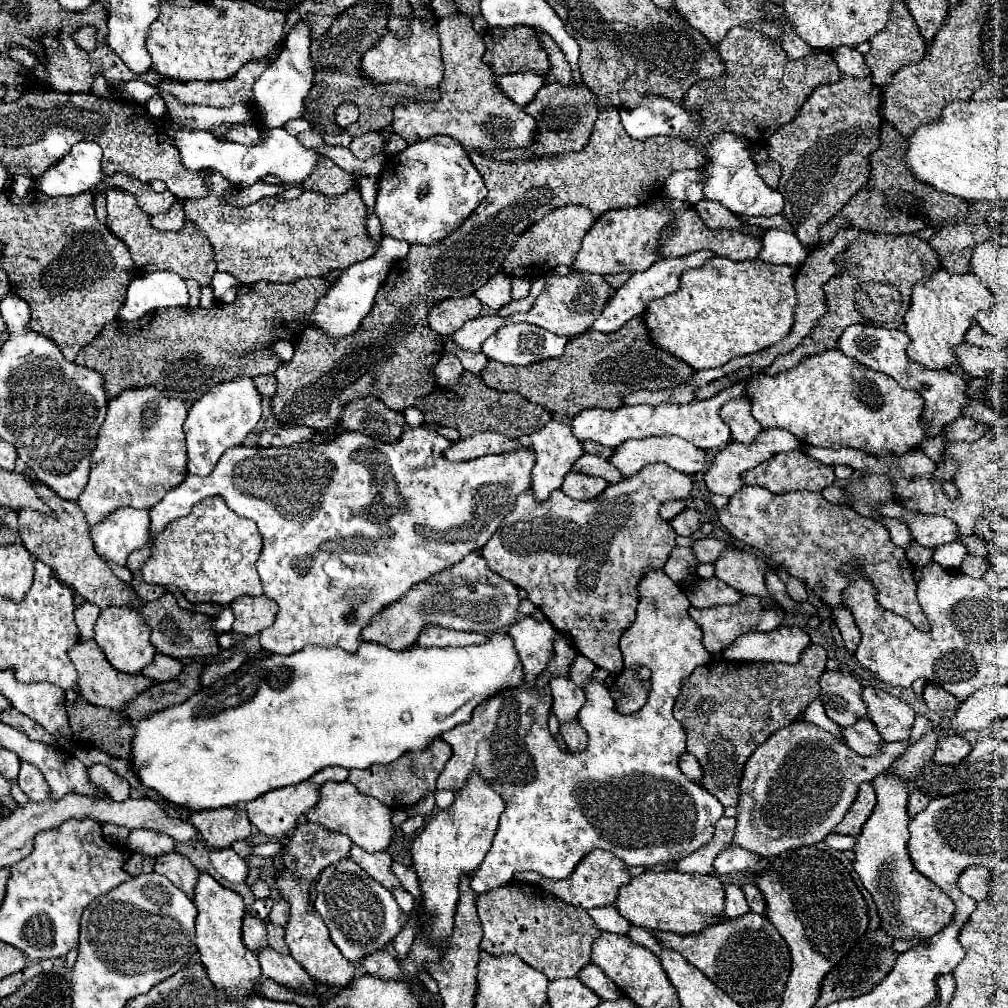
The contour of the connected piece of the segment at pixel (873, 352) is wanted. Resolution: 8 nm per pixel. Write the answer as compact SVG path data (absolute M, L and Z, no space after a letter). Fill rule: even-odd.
M868 324L848 326L838 340L838 348L846 356L858 360L860 364L864 364L872 370L878 370L878 372L892 376L902 388L916 390L916 392L928 390L928 420L924 420L924 424L928 424L928 430L926 430L928 438L934 438L942 432L944 424L956 420L960 416L962 408L966 406L966 382L950 370L930 370L930 368L920 366L918 362L910 360L906 354L908 344L910 344L910 336L906 332L874 328Z

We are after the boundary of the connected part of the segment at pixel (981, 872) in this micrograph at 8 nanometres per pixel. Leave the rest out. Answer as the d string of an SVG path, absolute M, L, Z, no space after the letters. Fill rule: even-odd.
M968 866L958 878L958 886L970 898L984 900L984 898L988 898L990 880L992 880L992 872L988 868L984 868L984 866Z

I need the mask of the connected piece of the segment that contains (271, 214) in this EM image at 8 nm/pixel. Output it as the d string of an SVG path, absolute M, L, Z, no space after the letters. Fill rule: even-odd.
M206 170L206 176L212 188L204 198L184 200L186 220L196 222L210 238L218 272L228 272L242 284L258 280L292 282L304 276L324 276L366 260L378 250L378 242L366 232L368 208L358 188L350 188L340 196L302 192L300 198L294 200L266 196L252 206L234 208L220 202L220 196L234 186L214 170Z

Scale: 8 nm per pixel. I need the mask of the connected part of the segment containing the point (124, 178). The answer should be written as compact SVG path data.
M114 174L114 176L108 176L108 180L96 188L94 192L104 192L108 190L108 186L114 186L114 188L120 188L120 190L126 190L130 194L136 196L140 208L148 214L156 214L156 212L166 212L174 202L176 202L176 196L172 196L172 192L169 190L158 193L152 190L150 184L144 184L140 180L136 180L134 176L128 176L128 174Z

